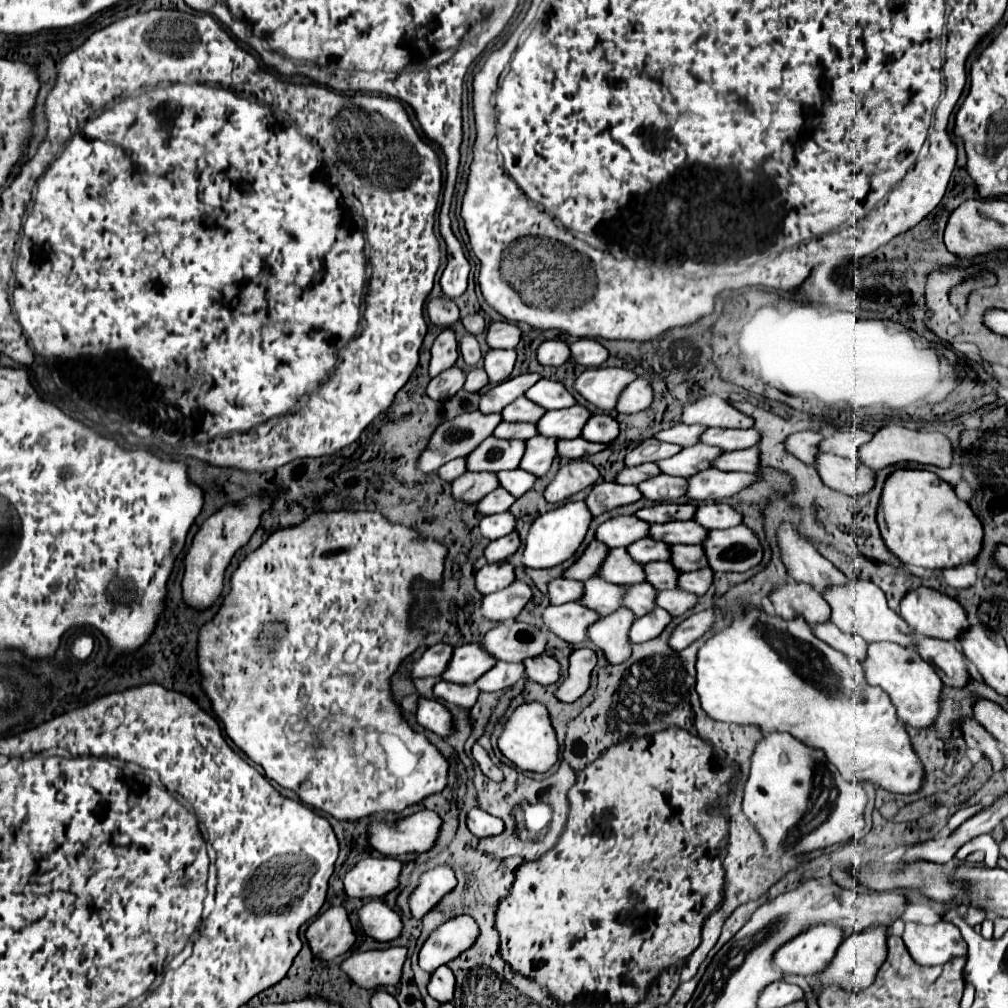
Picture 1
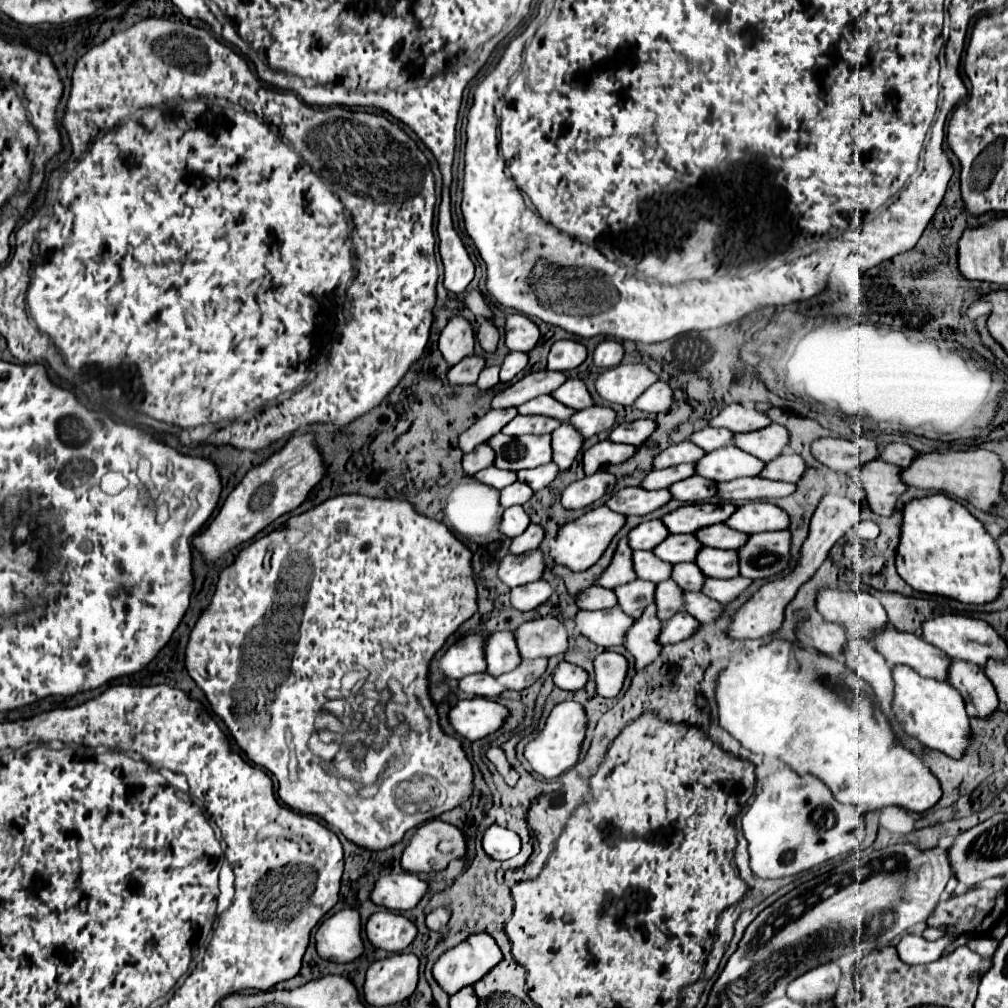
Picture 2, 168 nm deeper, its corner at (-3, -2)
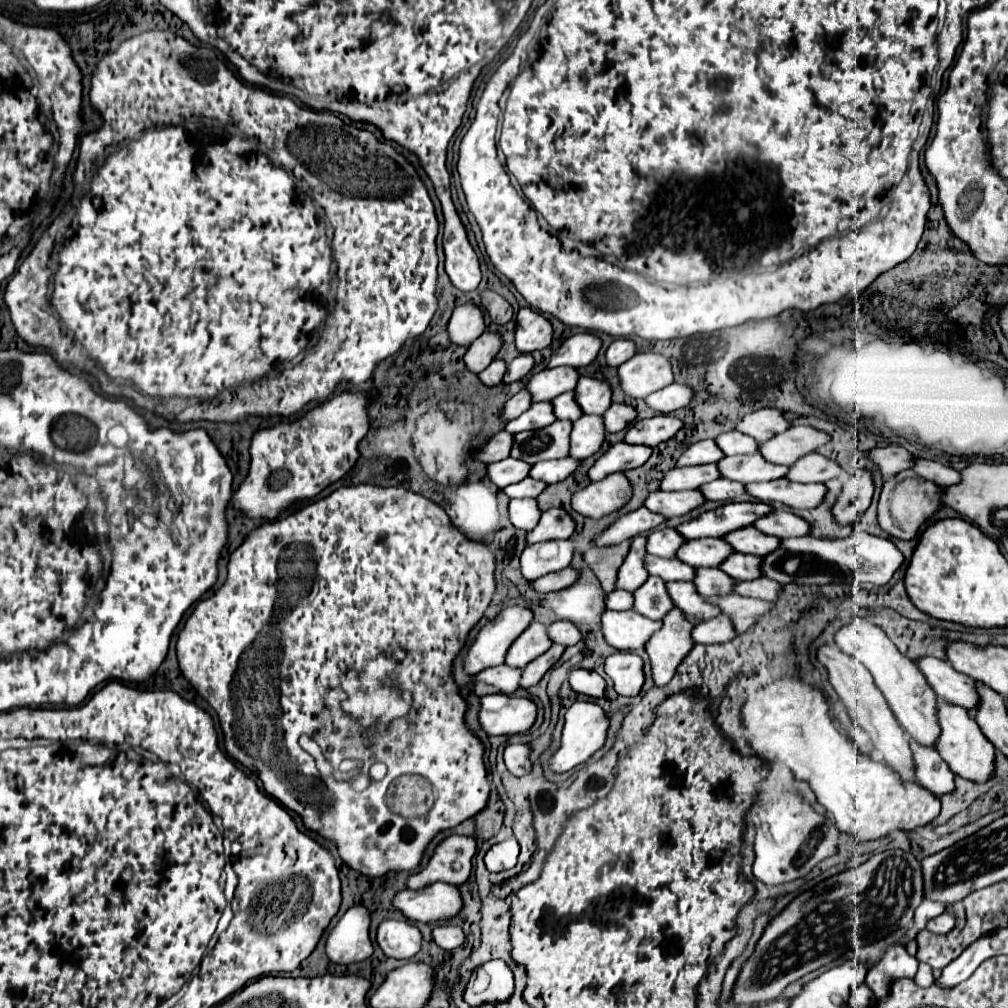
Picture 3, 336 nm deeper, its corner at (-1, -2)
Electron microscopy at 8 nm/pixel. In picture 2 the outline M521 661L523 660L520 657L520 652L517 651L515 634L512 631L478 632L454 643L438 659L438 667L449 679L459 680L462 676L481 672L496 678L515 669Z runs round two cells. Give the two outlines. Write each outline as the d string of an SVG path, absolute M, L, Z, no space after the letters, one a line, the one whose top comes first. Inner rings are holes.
M512 631L488 633L482 644L482 653L485 673L494 678L512 671L523 661L520 652L517 651L515 634Z
M478 632L454 643L438 659L438 667L444 676L449 679L461 679L471 673L485 672L484 654L482 644L488 633Z

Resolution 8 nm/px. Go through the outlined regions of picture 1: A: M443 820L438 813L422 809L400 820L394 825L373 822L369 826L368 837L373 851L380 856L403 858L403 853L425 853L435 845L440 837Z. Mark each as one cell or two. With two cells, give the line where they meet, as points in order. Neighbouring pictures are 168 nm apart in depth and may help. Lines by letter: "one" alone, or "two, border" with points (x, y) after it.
A: one

